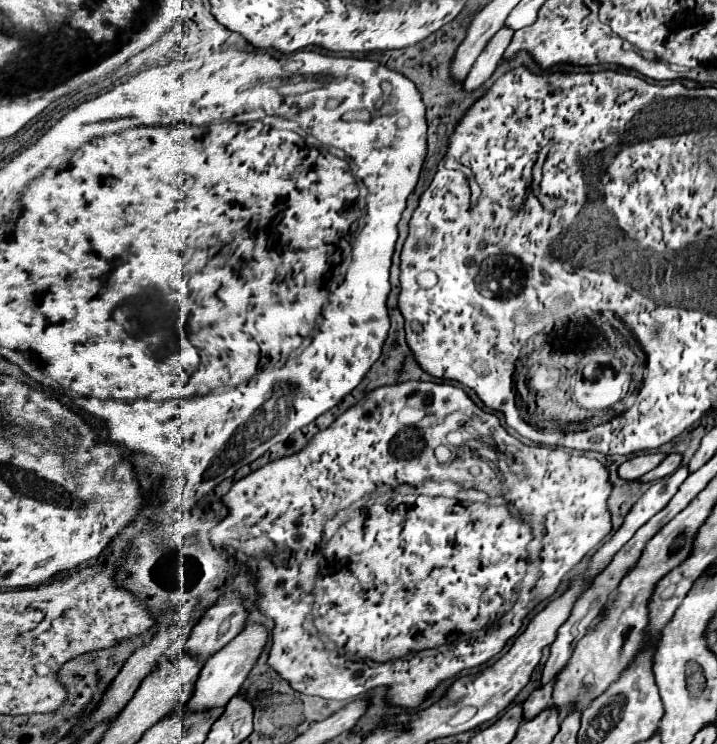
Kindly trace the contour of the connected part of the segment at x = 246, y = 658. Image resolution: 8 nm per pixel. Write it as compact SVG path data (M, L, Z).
M251 623L233 641L229 641L223 649L219 649L215 655L211 655L205 661L205 667L197 679L191 701L187 701L187 709L203 711L203 709L213 709L213 707L225 707L229 703L229 699L241 689L249 671L255 667L263 647L267 645L267 639L269 639L269 629L265 625Z

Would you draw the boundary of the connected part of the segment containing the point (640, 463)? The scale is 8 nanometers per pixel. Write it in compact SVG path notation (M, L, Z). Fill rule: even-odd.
M643 453L627 459L617 467L617 473L621 479L639 479L647 471L655 469L667 455L665 453Z

